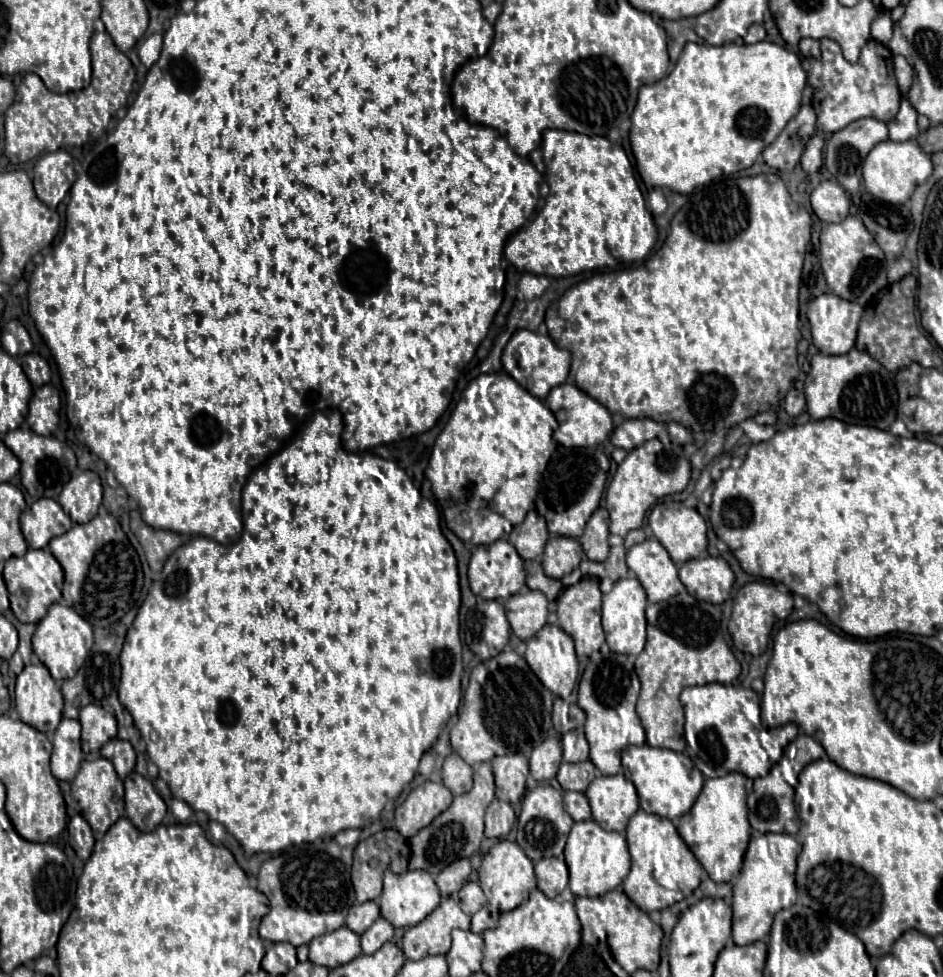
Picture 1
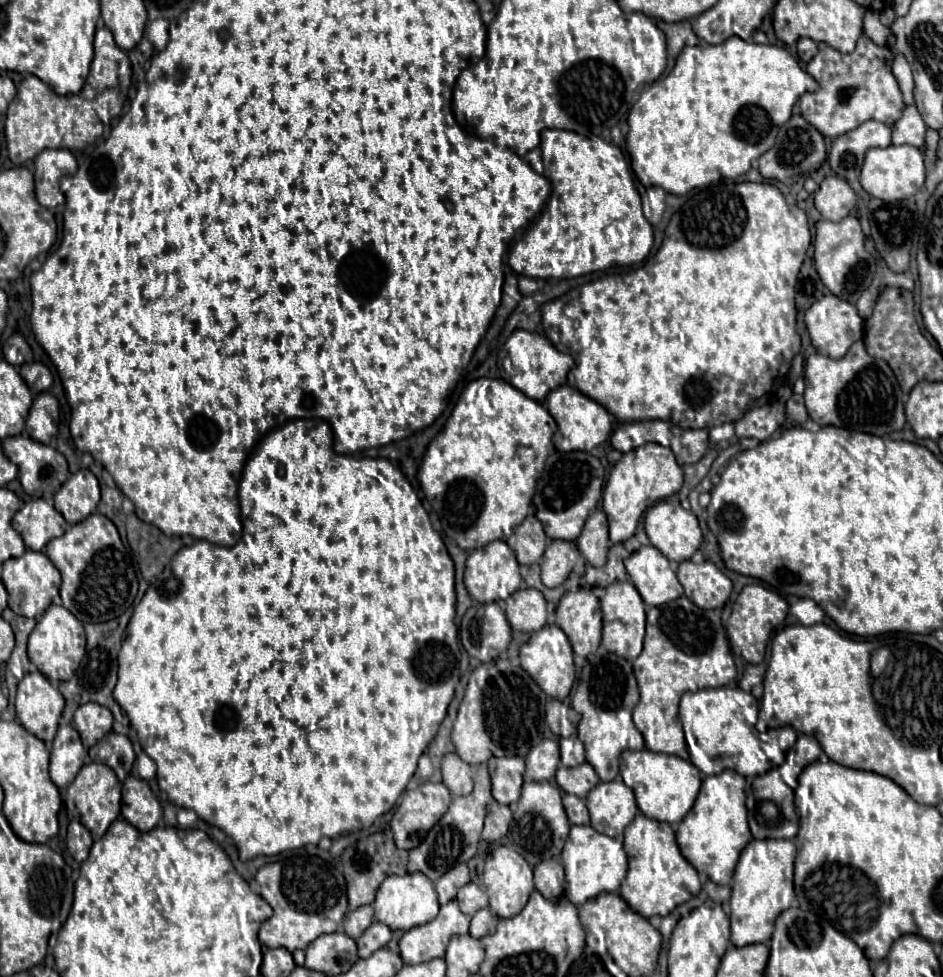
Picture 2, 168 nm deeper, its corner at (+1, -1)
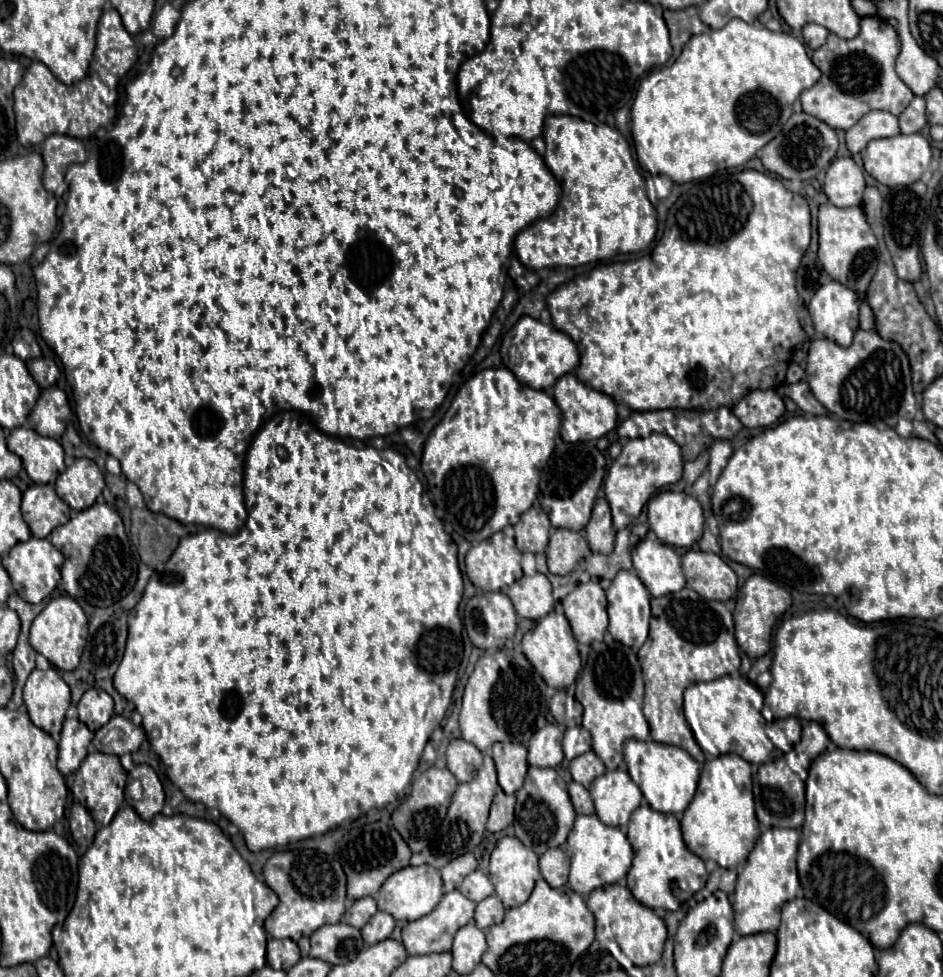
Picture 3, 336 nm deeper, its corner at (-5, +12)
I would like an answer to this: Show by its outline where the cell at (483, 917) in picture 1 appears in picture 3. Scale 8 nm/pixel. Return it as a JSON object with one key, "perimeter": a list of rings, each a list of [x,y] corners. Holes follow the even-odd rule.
{"perimeter":[[[491,894],[489,898],[485,898],[485,900],[481,900],[477,904],[477,908],[475,908],[475,924],[485,930],[485,928],[489,928],[493,924],[499,924],[503,920],[503,914],[505,914],[505,908],[503,908],[501,900],[495,894]]]}

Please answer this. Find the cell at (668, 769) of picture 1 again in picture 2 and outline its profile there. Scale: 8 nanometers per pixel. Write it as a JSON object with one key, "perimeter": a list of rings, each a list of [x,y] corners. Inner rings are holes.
{"perimeter":[[[643,749],[623,751],[619,765],[623,783],[635,793],[637,807],[643,811],[645,817],[665,823],[679,823],[693,807],[693,801],[701,787],[701,771],[693,763],[675,755],[663,755]]]}

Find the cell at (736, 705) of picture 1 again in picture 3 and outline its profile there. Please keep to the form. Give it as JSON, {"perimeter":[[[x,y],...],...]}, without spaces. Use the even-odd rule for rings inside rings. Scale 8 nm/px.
{"perimeter":[[[727,674],[727,676],[721,676],[721,678],[711,680],[711,682],[695,682],[685,690],[683,699],[685,718],[694,733],[697,743],[704,752],[712,756],[727,753],[739,754],[751,764],[771,762],[773,758],[791,751],[794,744],[801,738],[802,726],[797,718],[790,717],[768,722],[761,714],[763,706],[764,695],[761,690],[741,674]]]}

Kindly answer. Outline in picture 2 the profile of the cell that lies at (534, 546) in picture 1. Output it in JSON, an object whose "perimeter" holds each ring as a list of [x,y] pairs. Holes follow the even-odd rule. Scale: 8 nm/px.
{"perimeter":[[[535,515],[525,517],[525,521],[507,539],[507,545],[515,551],[519,565],[537,563],[547,545],[547,537],[545,537],[541,521]]]}

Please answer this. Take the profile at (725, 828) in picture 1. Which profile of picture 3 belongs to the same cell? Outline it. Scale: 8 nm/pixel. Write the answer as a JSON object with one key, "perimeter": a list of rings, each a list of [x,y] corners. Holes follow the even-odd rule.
{"perimeter":[[[723,754],[703,764],[699,788],[681,818],[681,832],[687,848],[703,860],[715,860],[721,868],[737,870],[745,864],[757,836],[751,764],[737,754]]]}

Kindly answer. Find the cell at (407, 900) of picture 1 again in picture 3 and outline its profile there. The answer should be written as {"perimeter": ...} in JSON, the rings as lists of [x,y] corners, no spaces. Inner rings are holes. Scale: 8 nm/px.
{"perimeter":[[[423,864],[407,866],[391,874],[377,894],[377,906],[379,910],[389,912],[395,920],[417,920],[429,914],[441,902],[441,898],[443,898],[443,880],[439,876],[439,870],[429,864]]]}

